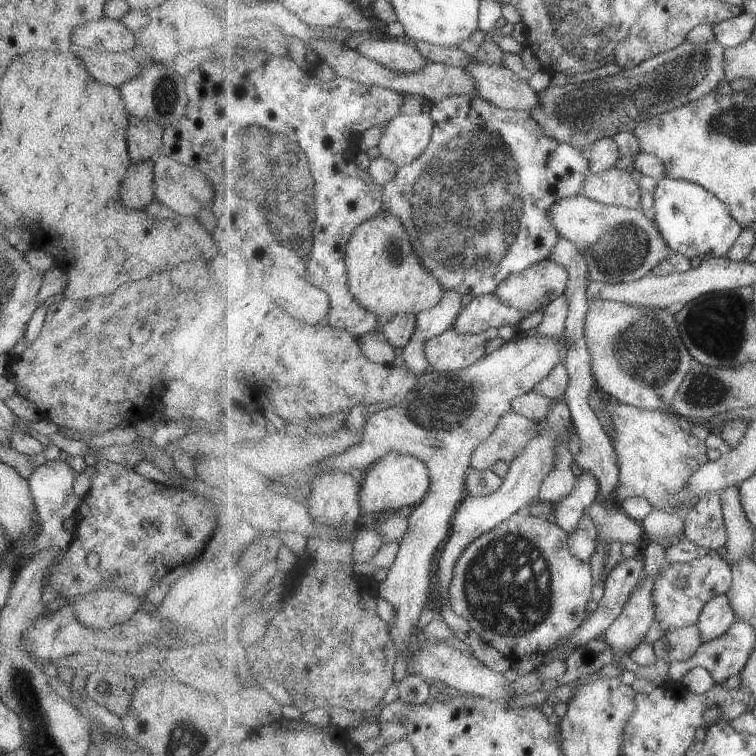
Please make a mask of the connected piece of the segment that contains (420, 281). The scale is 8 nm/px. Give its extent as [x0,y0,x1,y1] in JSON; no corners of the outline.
[346,210,445,322]

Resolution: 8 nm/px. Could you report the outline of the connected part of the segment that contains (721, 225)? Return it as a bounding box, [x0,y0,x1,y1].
[650,176,746,260]

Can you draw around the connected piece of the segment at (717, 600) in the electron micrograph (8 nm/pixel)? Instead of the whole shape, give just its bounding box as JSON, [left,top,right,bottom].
[698,593,738,643]

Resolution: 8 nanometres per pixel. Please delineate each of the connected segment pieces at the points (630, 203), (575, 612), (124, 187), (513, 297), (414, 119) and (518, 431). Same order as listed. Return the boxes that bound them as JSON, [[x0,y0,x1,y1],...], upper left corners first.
[[584,168,641,209],[450,511,593,662],[118,160,154,210],[495,260,570,314],[378,112,435,168],[471,412,538,471]]

